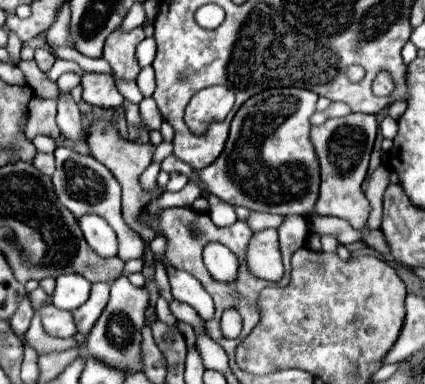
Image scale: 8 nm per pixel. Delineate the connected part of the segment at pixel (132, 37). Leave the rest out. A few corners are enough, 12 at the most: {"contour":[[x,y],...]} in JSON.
{"contour":[[143,27],[115,28],[102,57],[119,78],[137,78],[135,51]]}

